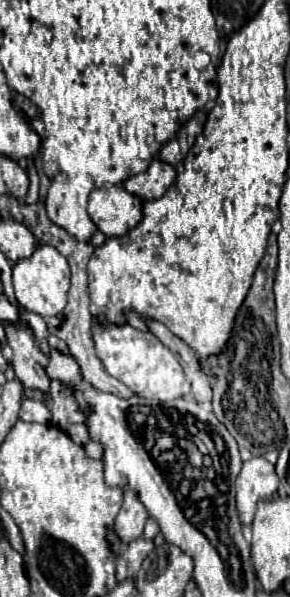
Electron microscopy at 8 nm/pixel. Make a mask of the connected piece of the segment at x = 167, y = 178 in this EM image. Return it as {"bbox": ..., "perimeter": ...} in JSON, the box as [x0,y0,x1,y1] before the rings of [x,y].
{"bbox":[122,159,176,201],"perimeter":[[[154,159],[150,163],[148,171],[138,173],[138,175],[130,175],[122,185],[128,193],[134,193],[142,201],[148,201],[148,199],[162,197],[162,193],[172,185],[174,175],[176,175],[176,171],[170,163]]]}

